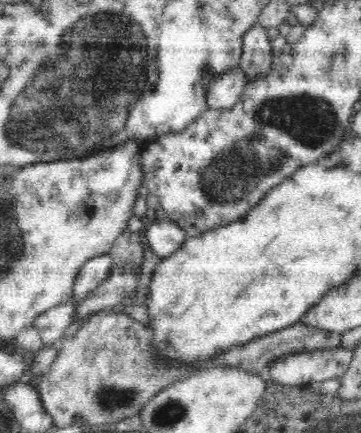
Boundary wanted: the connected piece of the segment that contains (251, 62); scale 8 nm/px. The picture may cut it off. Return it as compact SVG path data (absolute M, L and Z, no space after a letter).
M254 23L245 33L239 66L251 81L265 75L276 59L272 56L267 30L260 23Z

